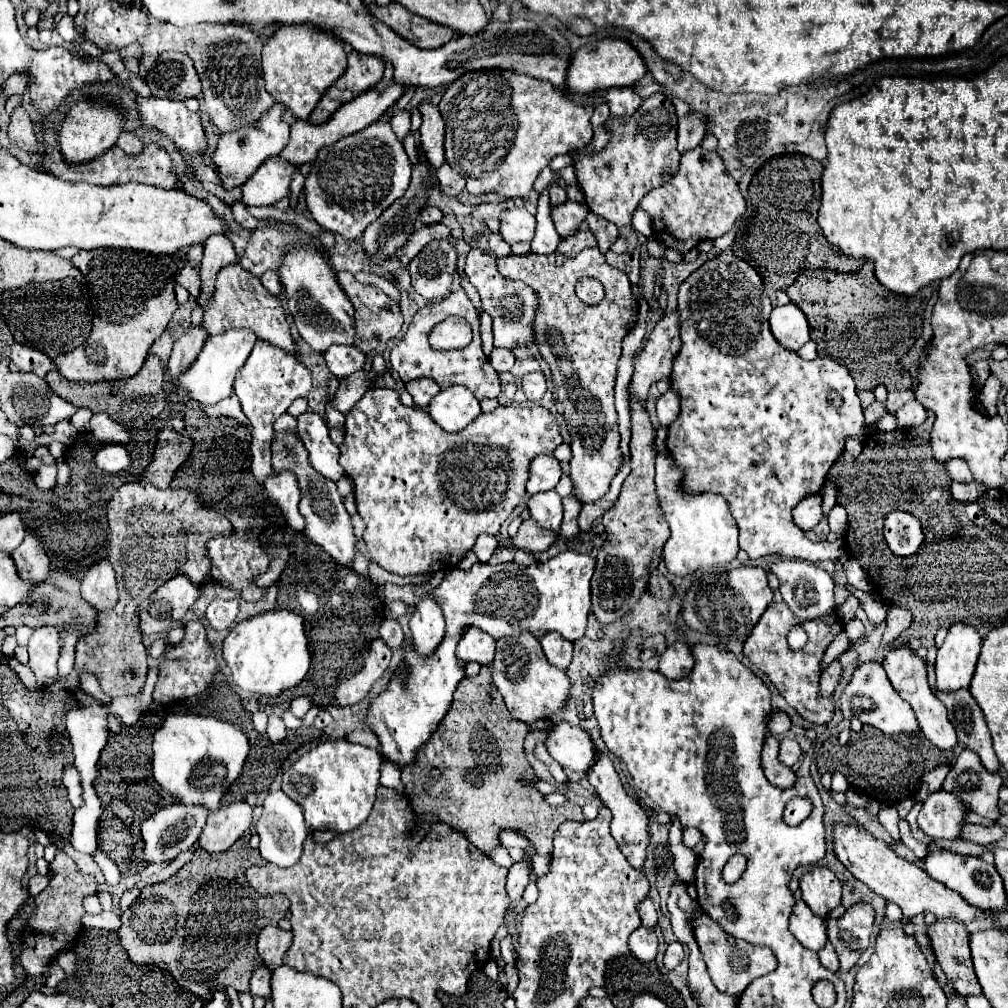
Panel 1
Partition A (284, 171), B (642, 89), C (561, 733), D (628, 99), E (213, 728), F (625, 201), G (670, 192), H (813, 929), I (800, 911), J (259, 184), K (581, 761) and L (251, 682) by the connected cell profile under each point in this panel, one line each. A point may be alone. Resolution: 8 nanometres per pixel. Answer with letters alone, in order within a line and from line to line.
A J
B
C K
D
E
F
G
H I
L

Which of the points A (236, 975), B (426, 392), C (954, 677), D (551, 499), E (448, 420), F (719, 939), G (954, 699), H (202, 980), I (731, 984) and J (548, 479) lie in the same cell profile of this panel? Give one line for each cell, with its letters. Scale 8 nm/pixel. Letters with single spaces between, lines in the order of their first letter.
A H
B
C
D
E
F I
G
J

